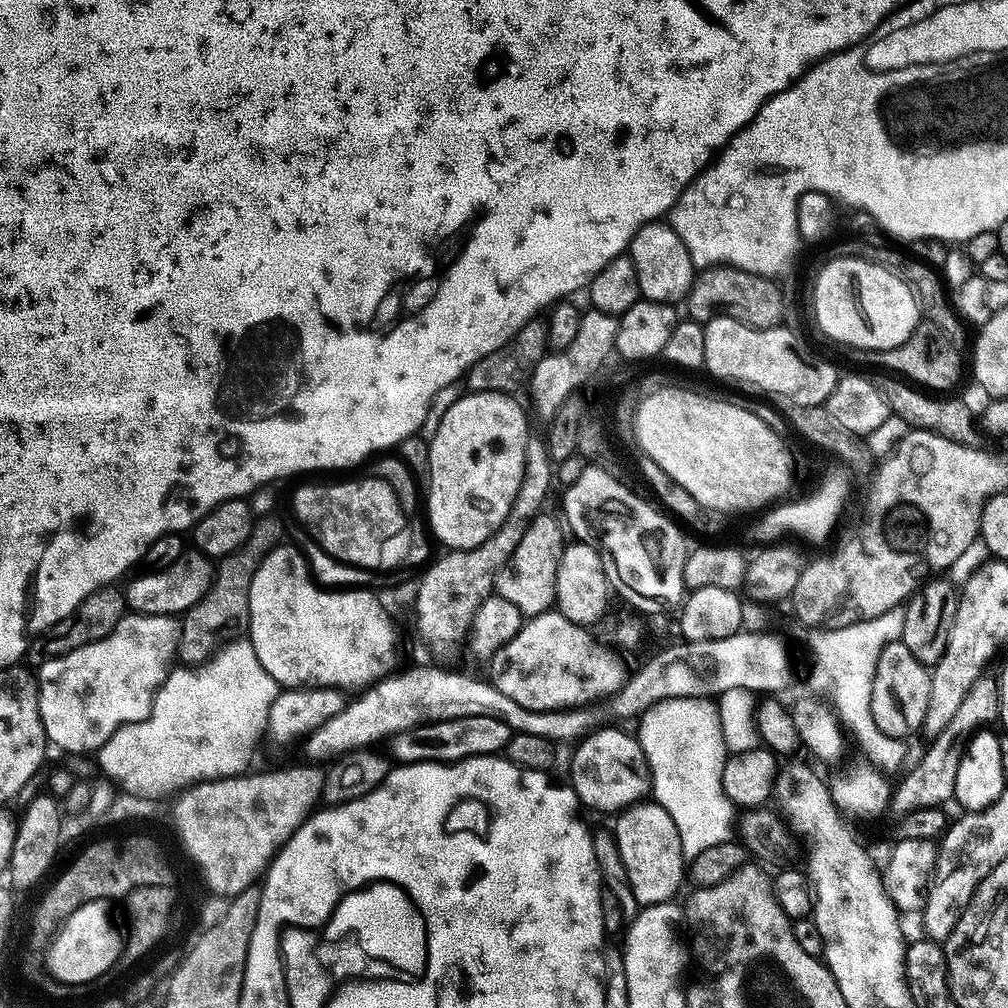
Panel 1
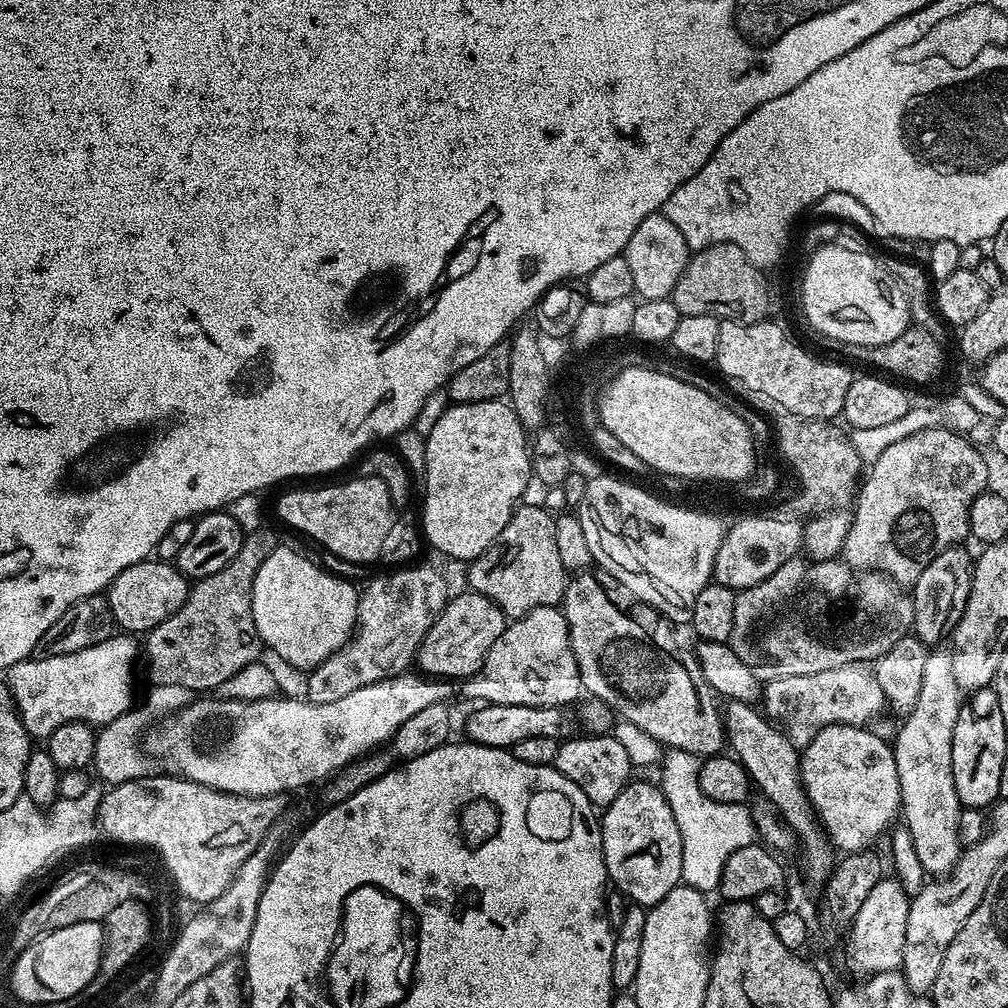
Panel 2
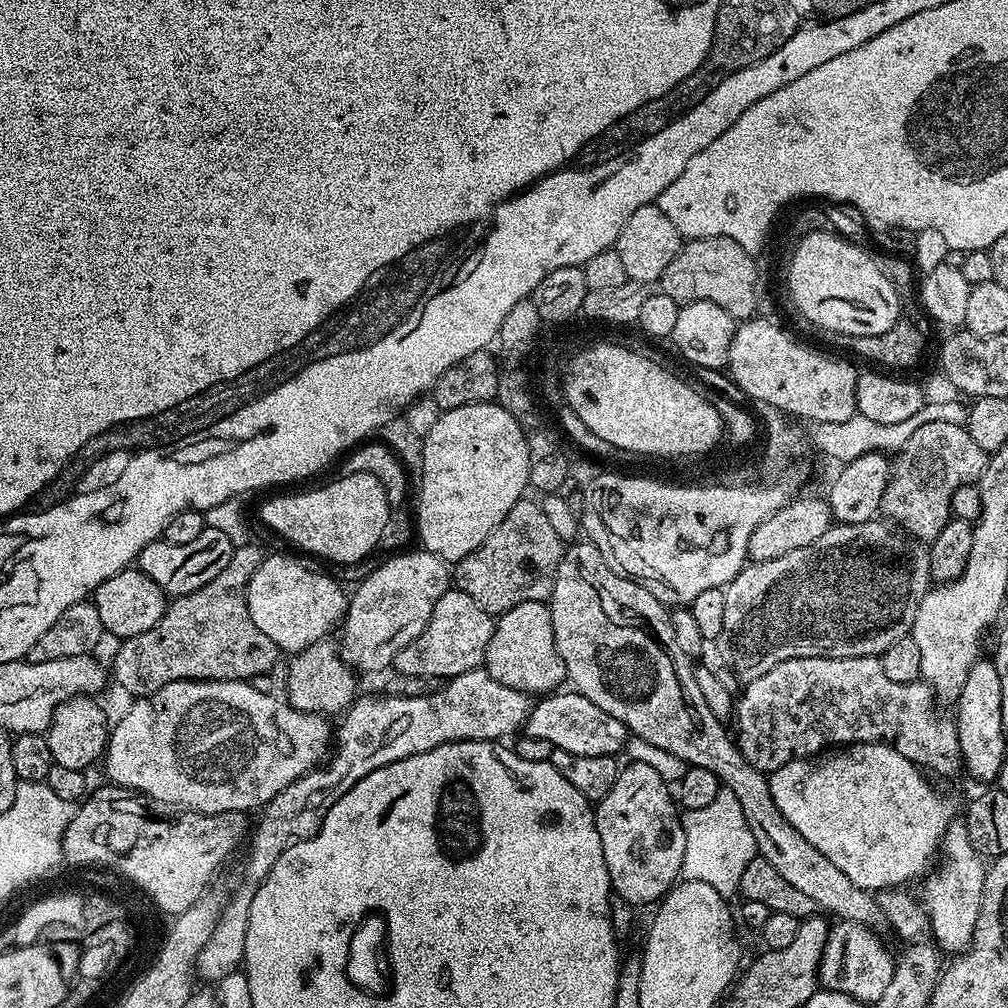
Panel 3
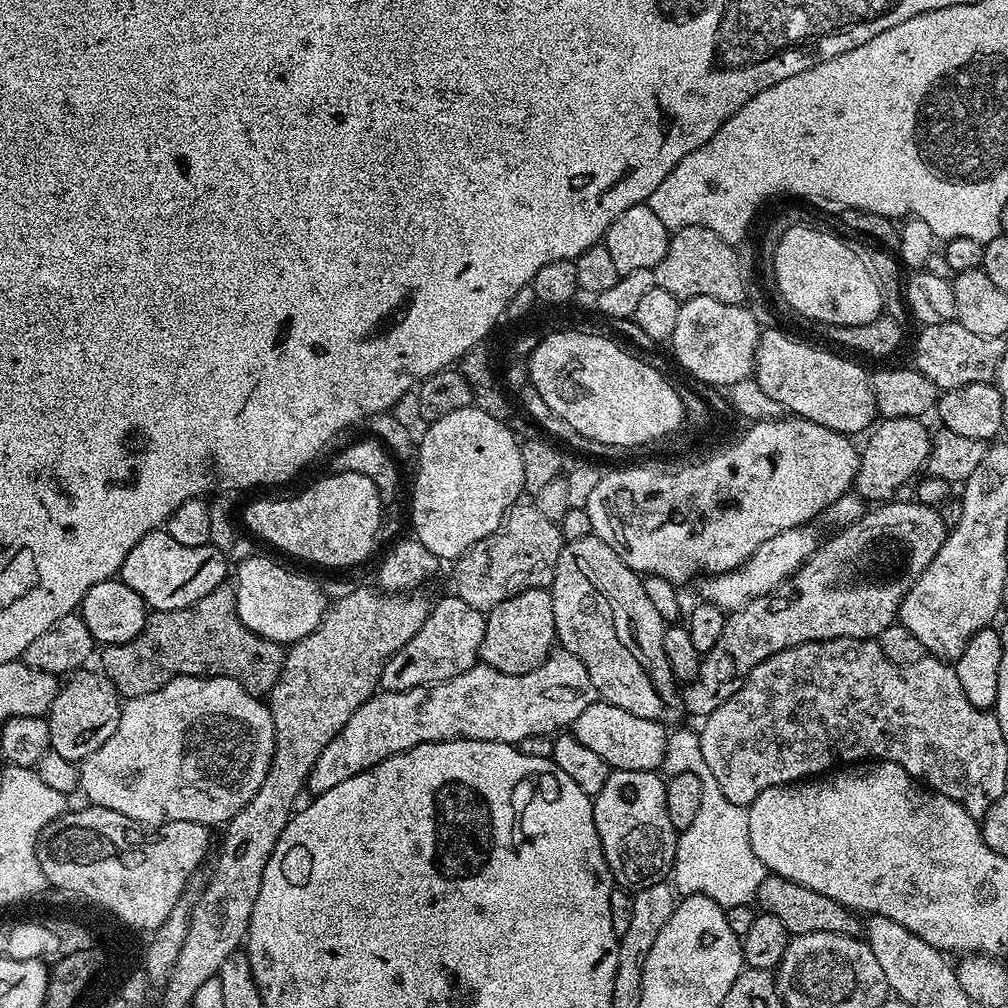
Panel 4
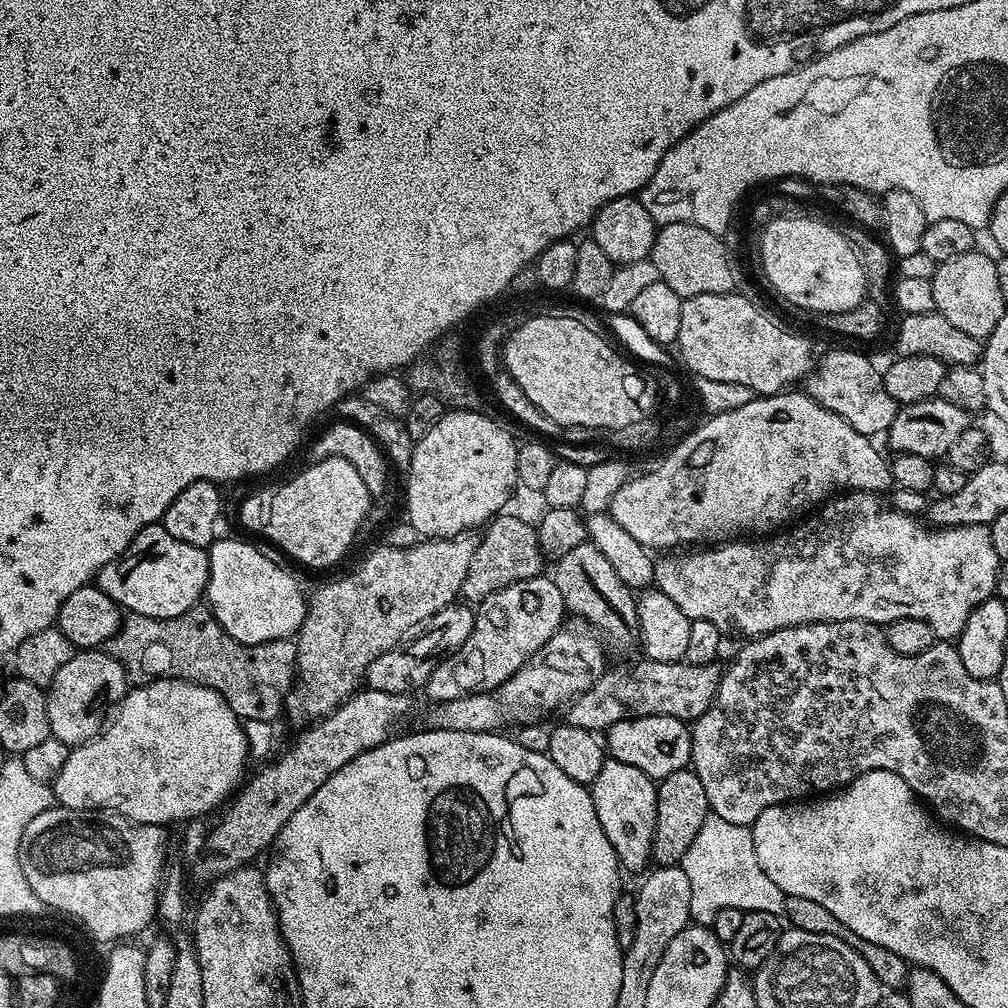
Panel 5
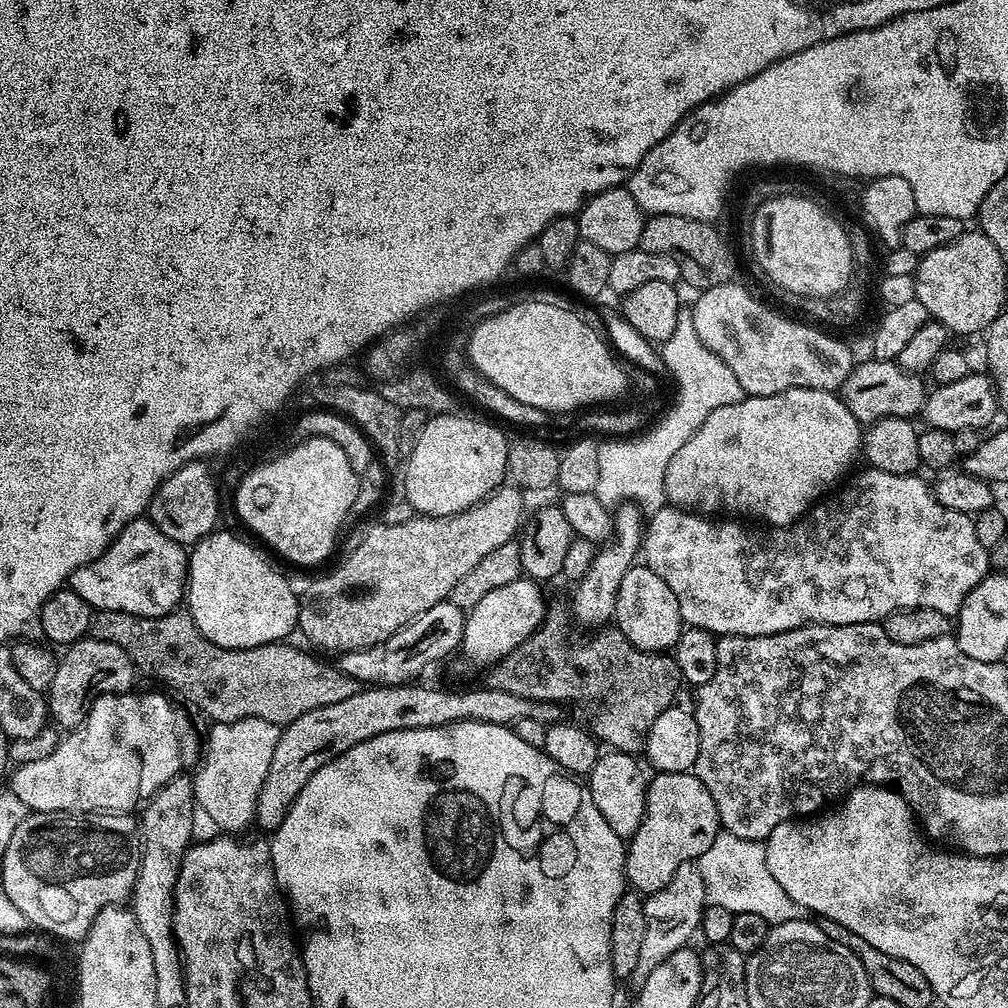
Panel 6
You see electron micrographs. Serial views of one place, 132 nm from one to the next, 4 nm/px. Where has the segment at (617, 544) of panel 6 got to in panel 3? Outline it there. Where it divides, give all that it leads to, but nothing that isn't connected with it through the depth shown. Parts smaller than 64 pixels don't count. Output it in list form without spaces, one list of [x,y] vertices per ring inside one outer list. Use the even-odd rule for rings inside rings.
[[[482,666],[461,676],[454,676],[443,686],[437,688],[440,688],[437,692],[428,692],[425,696],[361,695],[353,700],[351,708],[343,713],[344,721],[341,722],[340,728],[338,724],[338,729],[335,731],[336,741],[331,755],[312,771],[302,774],[302,778],[290,782],[290,786],[286,786],[286,790],[274,794],[274,798],[270,798],[270,802],[264,805],[259,813],[260,821],[257,824],[255,821],[254,831],[250,836],[252,849],[249,850],[248,857],[244,860],[244,877],[241,878],[236,893],[227,897],[224,909],[220,911],[218,922],[214,926],[210,942],[206,942],[206,946],[202,946],[196,959],[195,971],[198,973],[199,979],[201,976],[204,980],[219,982],[222,978],[226,978],[226,974],[237,971],[243,965],[246,950],[246,926],[250,918],[250,902],[254,902],[254,894],[260,889],[260,885],[264,883],[270,870],[274,870],[274,862],[278,862],[278,858],[282,858],[282,854],[289,846],[310,838],[320,829],[330,806],[334,806],[334,802],[338,802],[338,798],[342,798],[342,794],[346,794],[346,790],[350,790],[355,784],[362,782],[362,778],[366,778],[366,774],[370,774],[382,766],[390,766],[390,762],[398,762],[407,756],[434,750],[440,744],[453,744],[459,740],[496,742],[504,738],[500,736],[508,736],[511,732],[516,731],[519,733],[525,722],[528,721],[528,715],[532,713],[534,705],[533,697],[529,693],[519,692],[510,686],[502,686],[502,682],[490,678],[490,674]]]

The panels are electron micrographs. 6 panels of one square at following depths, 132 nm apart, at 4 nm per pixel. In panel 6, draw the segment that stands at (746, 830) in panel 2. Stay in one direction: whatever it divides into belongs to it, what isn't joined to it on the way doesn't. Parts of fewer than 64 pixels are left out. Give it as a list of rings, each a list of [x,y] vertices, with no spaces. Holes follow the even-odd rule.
[[[721,831],[710,842],[710,850],[702,854],[698,861],[700,877],[704,883],[704,894],[708,904],[726,906],[733,914],[759,914],[766,918],[768,925],[781,924],[791,920],[799,920],[805,915],[802,906],[778,886],[774,874],[770,874],[770,866],[766,866],[764,845],[759,840],[738,838],[738,834]]]

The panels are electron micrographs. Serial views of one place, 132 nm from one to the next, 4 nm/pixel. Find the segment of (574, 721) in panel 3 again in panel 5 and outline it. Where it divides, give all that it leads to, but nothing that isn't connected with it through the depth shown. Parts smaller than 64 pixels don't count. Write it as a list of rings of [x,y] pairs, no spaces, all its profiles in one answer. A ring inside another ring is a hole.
[[[650,715],[612,724],[606,730],[606,748],[613,759],[636,766],[648,777],[659,782],[689,765],[692,757],[692,736],[685,721],[670,718],[669,715]]]

